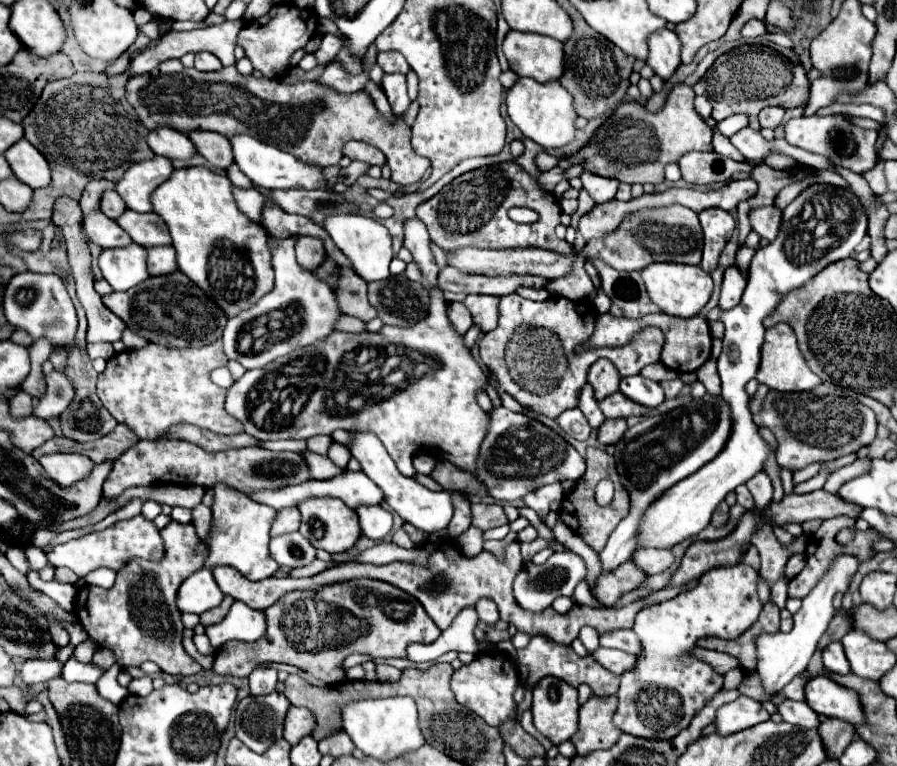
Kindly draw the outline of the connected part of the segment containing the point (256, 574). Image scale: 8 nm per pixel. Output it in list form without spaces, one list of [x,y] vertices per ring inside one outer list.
[[[216,483],[212,489],[214,489],[214,505],[212,505],[214,521],[210,537],[206,539],[210,555],[204,565],[208,567],[230,565],[250,581],[260,581],[274,575],[278,563],[270,557],[268,533],[272,527],[272,517],[276,517],[278,511],[270,509],[270,505],[260,505],[258,501],[252,501],[248,495],[234,491],[224,483]]]

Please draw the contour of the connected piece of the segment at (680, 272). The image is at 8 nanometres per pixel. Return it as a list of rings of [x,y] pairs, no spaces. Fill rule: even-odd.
[[[652,263],[642,269],[642,279],[646,283],[646,291],[650,299],[664,311],[666,315],[690,319],[696,317],[698,311],[710,301],[712,297],[712,277],[710,273],[702,271],[698,265],[682,265],[682,263]]]

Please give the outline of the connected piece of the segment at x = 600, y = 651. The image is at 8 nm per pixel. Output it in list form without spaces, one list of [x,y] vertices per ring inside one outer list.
[[[598,647],[598,649],[592,651],[590,655],[592,655],[602,667],[610,669],[610,671],[616,673],[616,675],[632,669],[634,663],[636,663],[636,659],[634,659],[630,653],[620,653],[618,649],[608,649],[608,647]]]

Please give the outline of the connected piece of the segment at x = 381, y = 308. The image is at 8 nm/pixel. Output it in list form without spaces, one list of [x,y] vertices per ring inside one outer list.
[[[406,275],[368,283],[368,299],[386,325],[412,327],[428,315],[428,291]]]

